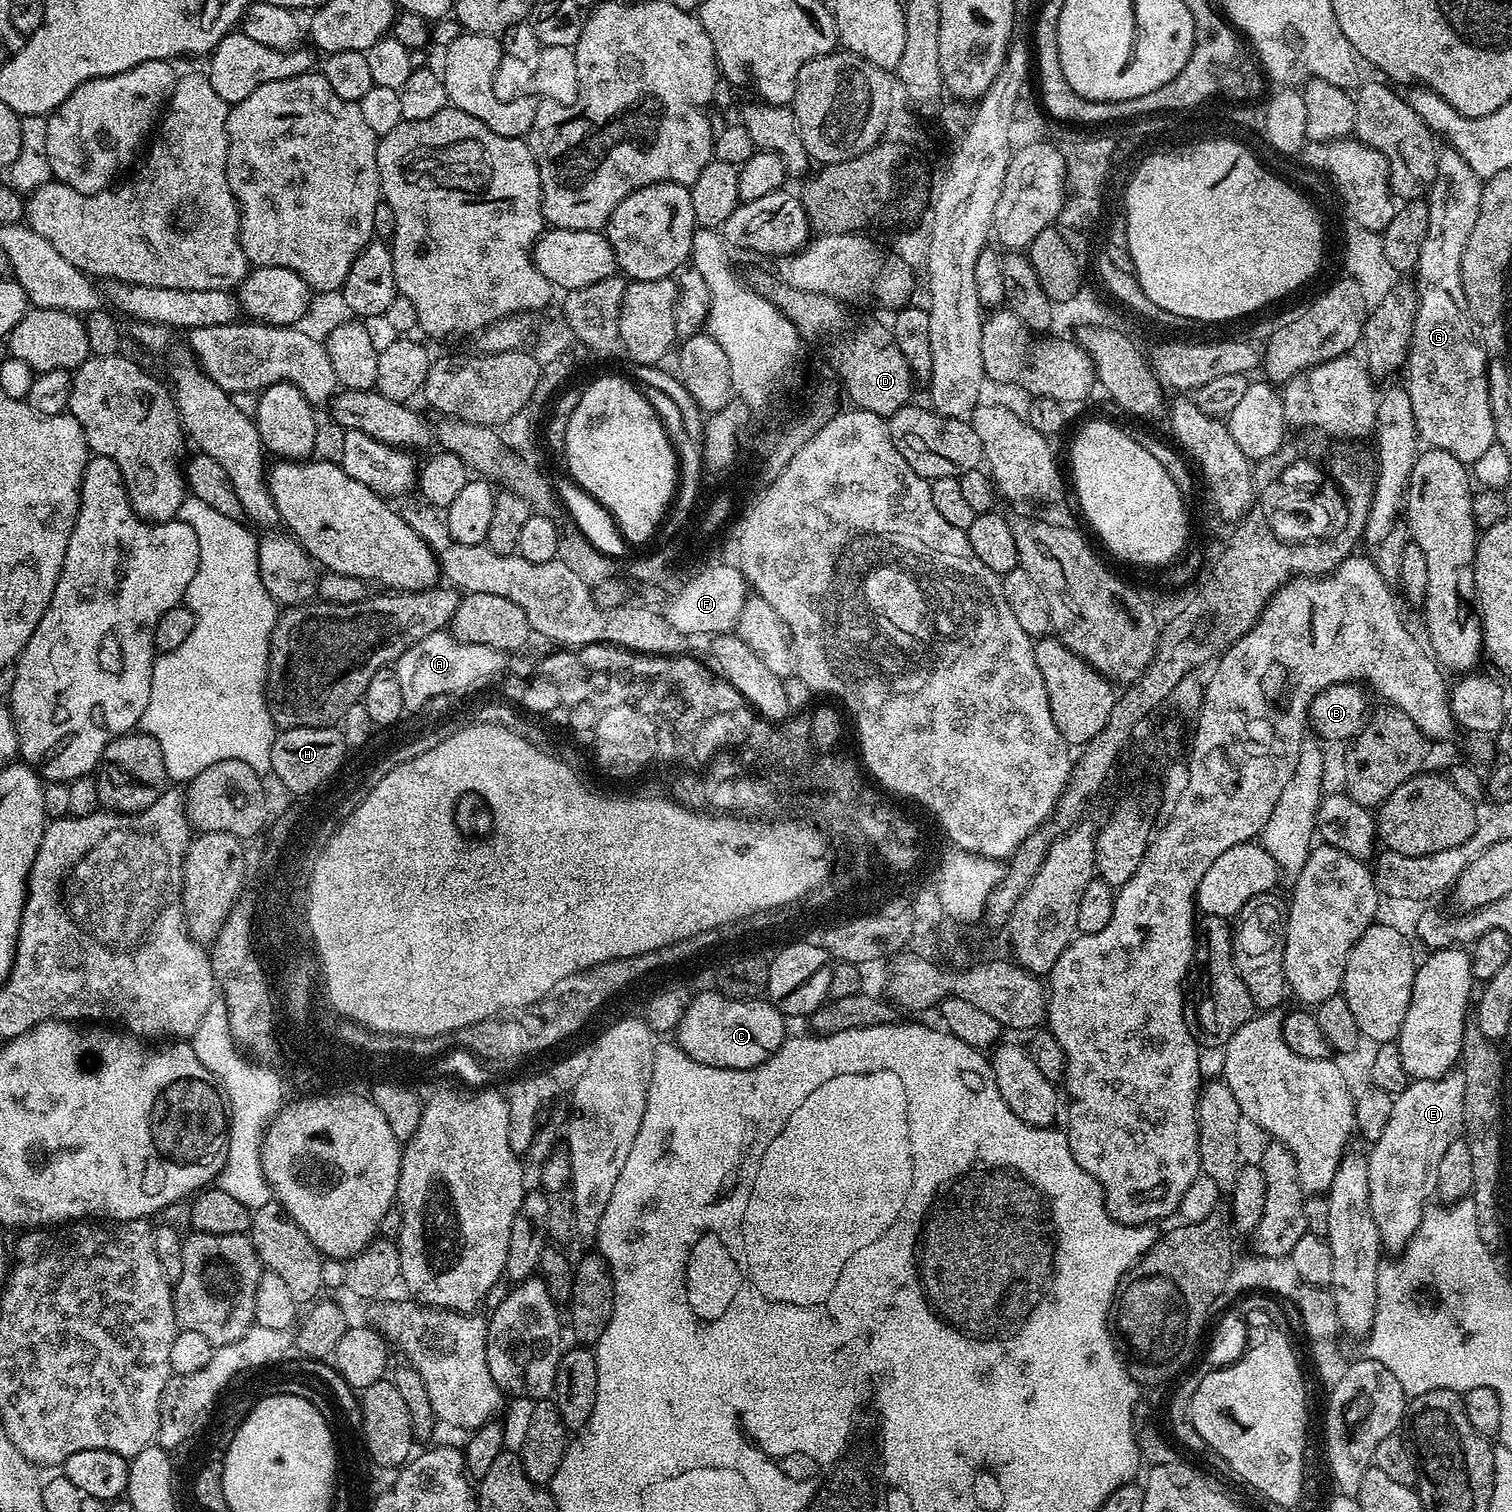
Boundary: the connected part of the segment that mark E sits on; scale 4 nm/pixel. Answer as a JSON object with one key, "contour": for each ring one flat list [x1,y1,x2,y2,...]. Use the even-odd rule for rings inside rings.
{"contour":[[1451,1072,1438,1080,1411,1081,1393,1099,1390,1121,1367,1155,1370,1210,1380,1231,1381,1245,1392,1254,1403,1252,1418,1230,1428,1196,1437,1195,1439,1163,1447,1147,1463,1133,1463,1080,1462,1075]]}

